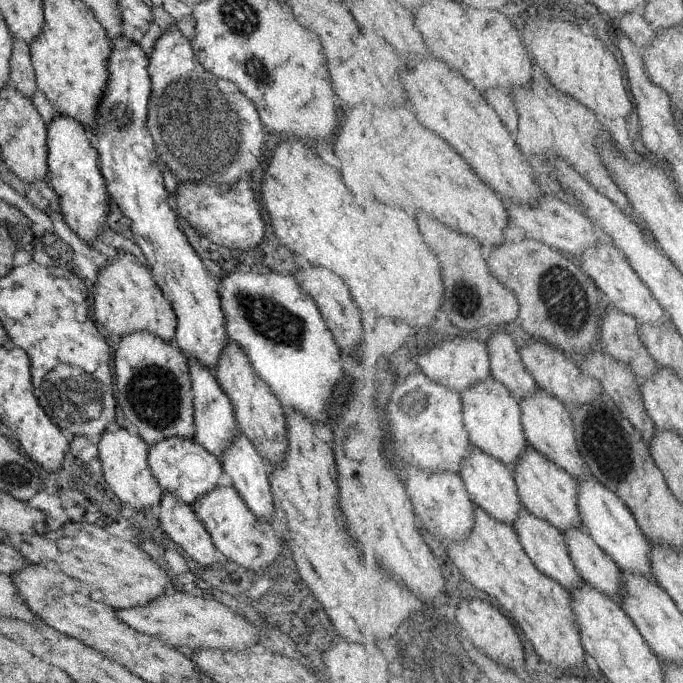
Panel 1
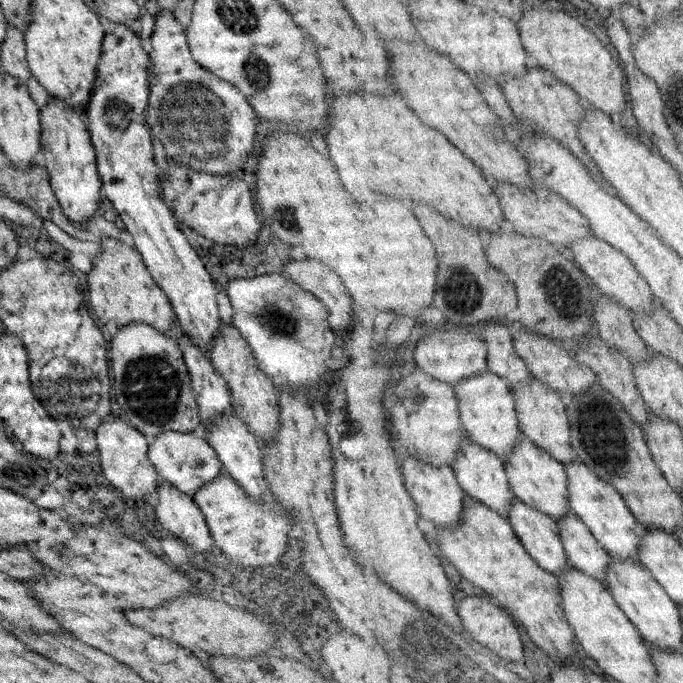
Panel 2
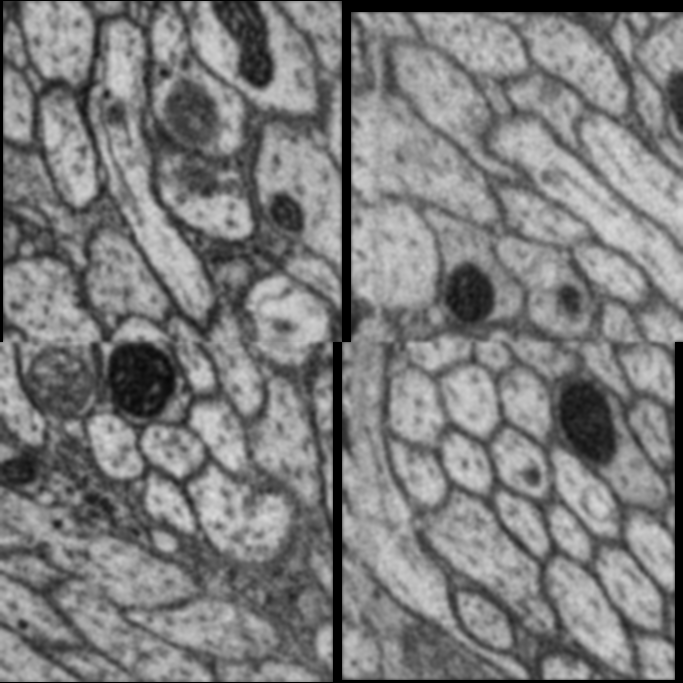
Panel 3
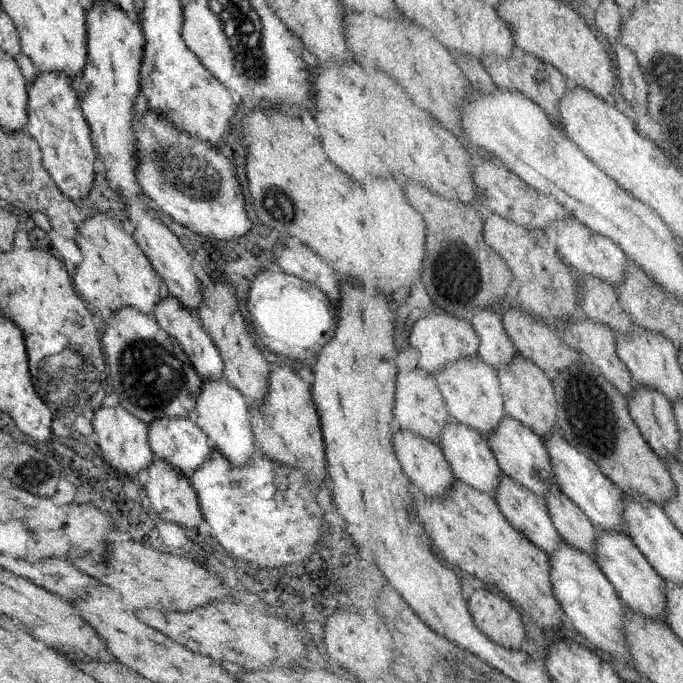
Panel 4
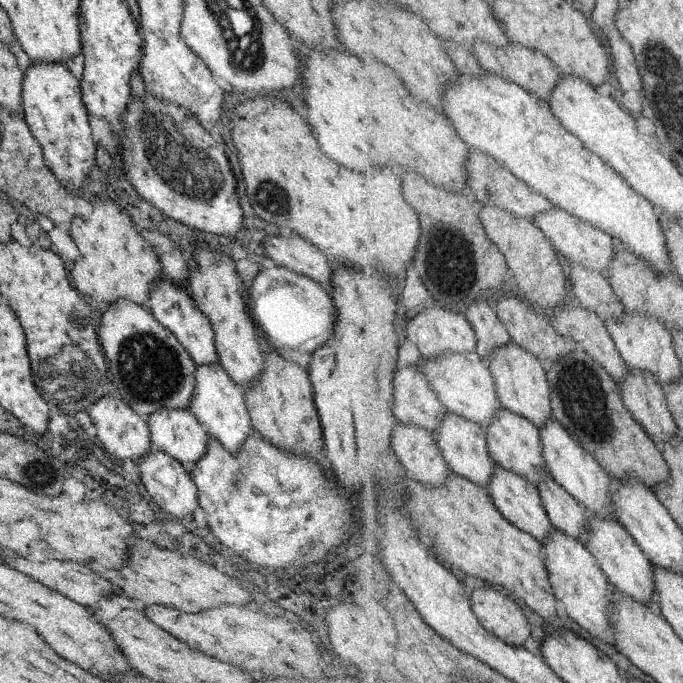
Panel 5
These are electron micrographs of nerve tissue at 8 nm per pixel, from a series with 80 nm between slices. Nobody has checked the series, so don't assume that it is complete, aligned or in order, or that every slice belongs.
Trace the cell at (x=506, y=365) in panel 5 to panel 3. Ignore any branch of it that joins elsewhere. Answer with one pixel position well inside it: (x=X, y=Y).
(x=526, y=399)

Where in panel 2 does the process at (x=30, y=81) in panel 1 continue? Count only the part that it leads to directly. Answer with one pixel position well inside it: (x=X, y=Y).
(x=12, y=58)

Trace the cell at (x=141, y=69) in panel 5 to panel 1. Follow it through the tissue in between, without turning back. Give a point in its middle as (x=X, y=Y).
(x=204, y=129)

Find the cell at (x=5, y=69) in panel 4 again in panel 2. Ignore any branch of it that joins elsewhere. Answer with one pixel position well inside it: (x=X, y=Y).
(x=13, y=119)

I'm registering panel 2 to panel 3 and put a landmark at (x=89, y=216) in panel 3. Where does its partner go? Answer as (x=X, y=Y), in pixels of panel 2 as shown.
(x=86, y=216)

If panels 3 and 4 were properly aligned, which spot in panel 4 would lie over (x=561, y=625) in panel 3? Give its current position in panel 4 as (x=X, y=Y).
(x=570, y=628)

